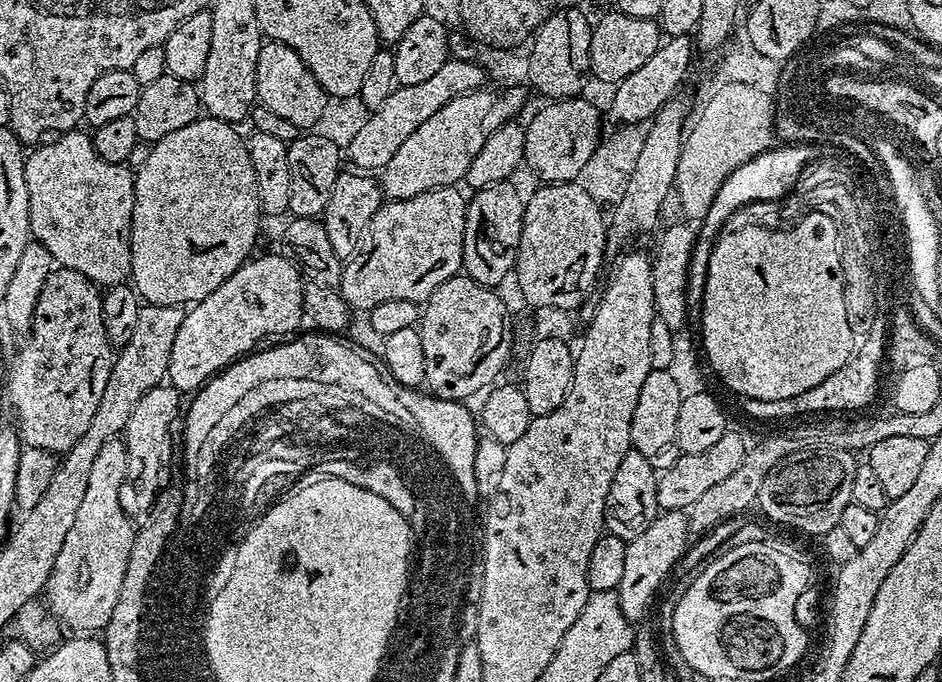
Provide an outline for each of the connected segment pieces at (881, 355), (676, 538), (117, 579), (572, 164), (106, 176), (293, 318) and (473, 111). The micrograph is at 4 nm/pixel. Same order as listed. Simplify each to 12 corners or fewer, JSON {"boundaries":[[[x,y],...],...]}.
{"boundaries":[[[883,323],[850,362],[793,400],[749,400],[760,416],[856,414],[886,364]],[[661,511],[627,541],[616,593],[639,622],[688,549],[688,517]],[[128,447],[98,450],[46,595],[80,634],[122,594],[133,521]],[[585,98],[527,121],[524,164],[541,181],[577,179],[602,141]],[[86,131],[24,162],[31,235],[98,286],[132,274],[133,169]],[[253,255],[185,311],[167,375],[192,394],[302,324],[287,255]],[[477,88],[426,118],[382,169],[405,200],[459,185],[486,138],[524,108]]]}

